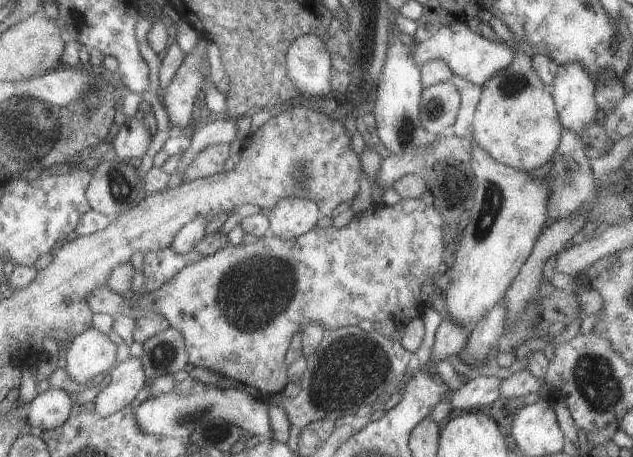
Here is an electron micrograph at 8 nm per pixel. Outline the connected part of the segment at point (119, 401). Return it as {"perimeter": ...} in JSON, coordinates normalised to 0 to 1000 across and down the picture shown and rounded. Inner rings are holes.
{"perimeter":[[[202,779],[196,792],[186,792],[174,827],[177,827],[174,845],[164,849],[152,871],[155,910],[174,910],[205,888],[218,858],[227,849],[227,836],[234,832],[224,783],[209,779]]]}

